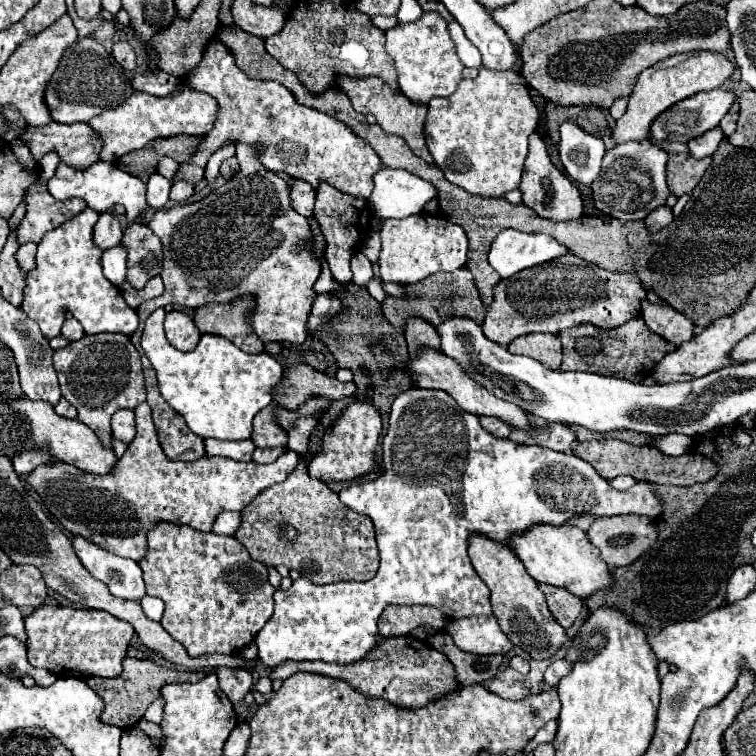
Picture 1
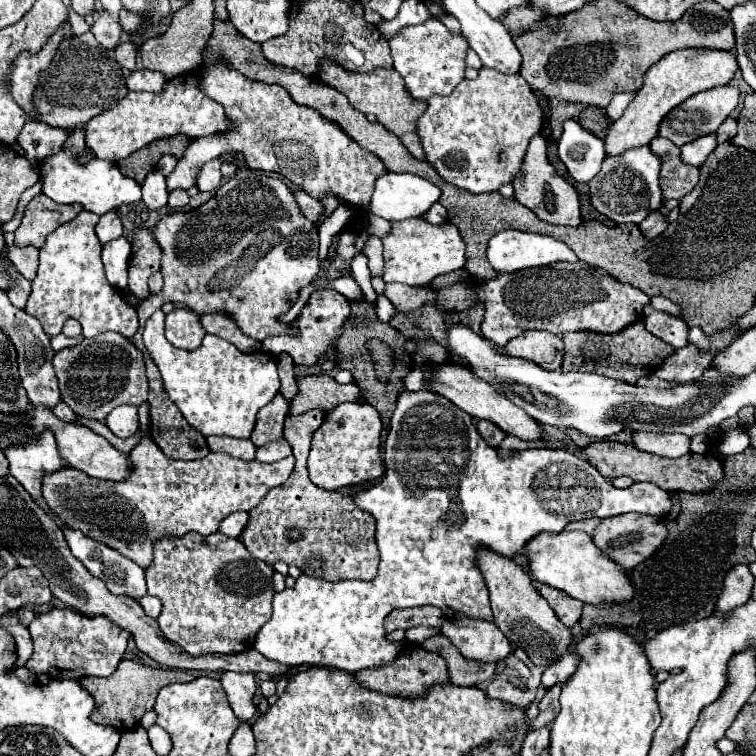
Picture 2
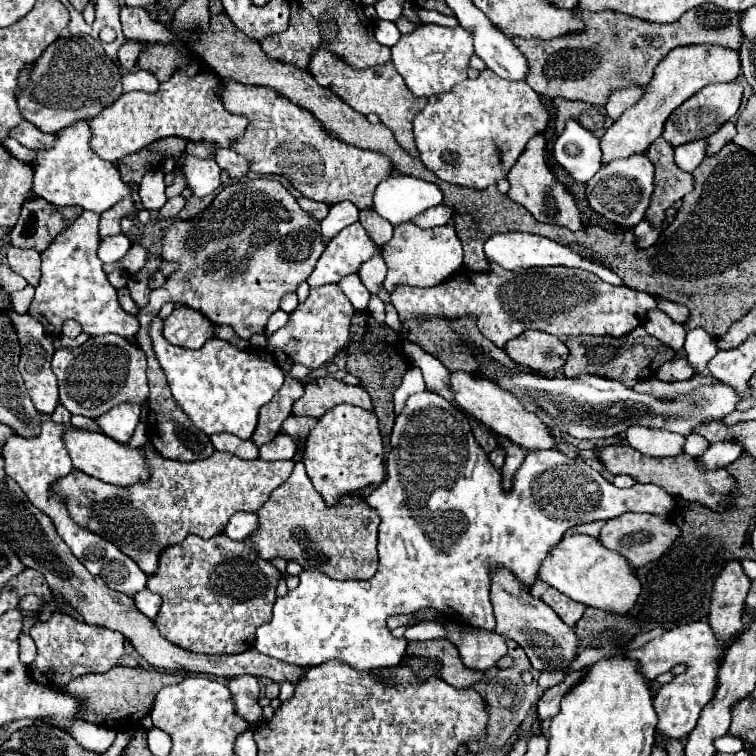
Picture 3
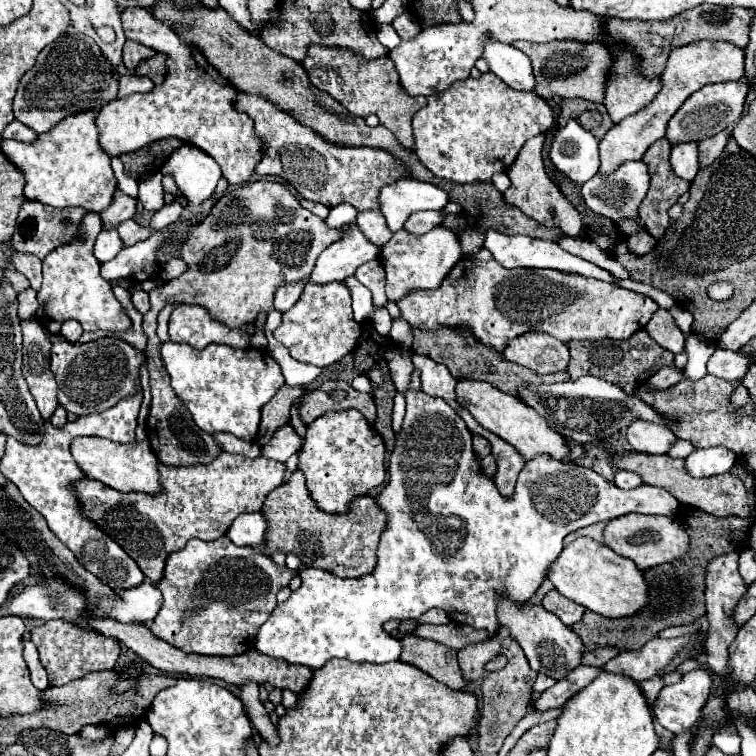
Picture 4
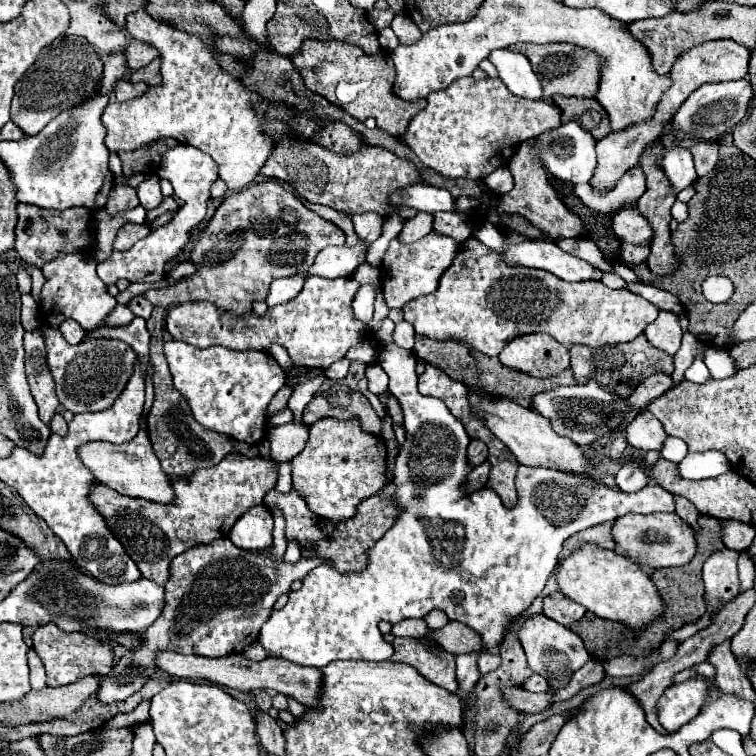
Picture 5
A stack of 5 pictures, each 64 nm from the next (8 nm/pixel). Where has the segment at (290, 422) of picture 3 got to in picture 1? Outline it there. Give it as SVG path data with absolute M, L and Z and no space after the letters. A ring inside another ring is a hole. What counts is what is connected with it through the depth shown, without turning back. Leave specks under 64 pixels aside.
M304 416L298 418L288 430L286 446L300 454L300 462L282 484L266 488L250 506L242 510L244 518L234 538L246 546L254 560L266 566L284 564L319 585L345 580L370 580L378 570L378 548L372 520L366 514L346 508L336 492L320 480L310 478L306 472L304 456L316 424L316 416Z

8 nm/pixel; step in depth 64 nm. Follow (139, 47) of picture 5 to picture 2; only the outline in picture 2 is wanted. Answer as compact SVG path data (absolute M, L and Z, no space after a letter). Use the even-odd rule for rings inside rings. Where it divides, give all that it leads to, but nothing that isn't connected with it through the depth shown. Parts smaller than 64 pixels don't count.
M122 42L122 44L114 50L114 56L116 56L116 62L118 62L122 68L134 70L136 52L138 52L138 46L136 46L134 42Z

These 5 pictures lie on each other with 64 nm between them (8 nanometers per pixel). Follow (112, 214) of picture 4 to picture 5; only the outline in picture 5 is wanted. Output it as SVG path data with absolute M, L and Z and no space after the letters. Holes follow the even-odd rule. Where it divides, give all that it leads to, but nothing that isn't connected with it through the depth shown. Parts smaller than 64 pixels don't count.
M116 184L112 188L112 194L108 196L108 204L106 204L106 210L110 214L116 214L120 210L132 210L136 208L140 202L138 202L138 196L136 196L136 190L130 188L130 186L120 186Z

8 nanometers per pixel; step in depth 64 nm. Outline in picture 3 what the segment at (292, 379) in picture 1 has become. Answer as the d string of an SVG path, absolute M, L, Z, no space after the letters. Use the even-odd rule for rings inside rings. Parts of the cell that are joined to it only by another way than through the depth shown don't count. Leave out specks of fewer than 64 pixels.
M320 378L304 386L304 396L294 402L292 412L296 416L320 418L328 408L334 408L338 404L352 404L370 412L374 410L368 392L360 386L350 386L334 378Z

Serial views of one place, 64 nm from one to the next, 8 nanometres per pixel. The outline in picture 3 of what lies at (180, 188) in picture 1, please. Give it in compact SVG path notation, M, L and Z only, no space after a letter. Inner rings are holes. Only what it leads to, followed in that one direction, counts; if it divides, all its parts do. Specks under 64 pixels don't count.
M176 196L176 198L170 198L162 208L160 208L160 212L158 212L158 218L156 218L156 222L160 222L160 220L166 220L166 218L172 218L172 216L176 216L182 208L184 208L184 198L182 196Z

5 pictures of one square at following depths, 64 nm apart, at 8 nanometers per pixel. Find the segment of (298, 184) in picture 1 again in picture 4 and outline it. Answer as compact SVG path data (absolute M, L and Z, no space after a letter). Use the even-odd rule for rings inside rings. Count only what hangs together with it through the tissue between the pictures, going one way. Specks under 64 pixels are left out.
M300 200L300 204L306 208L306 210L310 210L312 214L316 214L316 216L320 216L320 218L326 218L328 214L330 214L330 208L328 206L324 206L324 204L316 204L316 202L308 202L308 200Z

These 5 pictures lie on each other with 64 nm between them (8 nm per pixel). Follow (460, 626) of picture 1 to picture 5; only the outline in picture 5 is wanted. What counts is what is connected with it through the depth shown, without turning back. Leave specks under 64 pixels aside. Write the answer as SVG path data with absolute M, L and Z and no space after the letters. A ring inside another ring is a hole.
M480 652L456 656L456 680L458 680L458 688L462 692L470 692L480 678L480 672L476 666L478 656L480 656Z

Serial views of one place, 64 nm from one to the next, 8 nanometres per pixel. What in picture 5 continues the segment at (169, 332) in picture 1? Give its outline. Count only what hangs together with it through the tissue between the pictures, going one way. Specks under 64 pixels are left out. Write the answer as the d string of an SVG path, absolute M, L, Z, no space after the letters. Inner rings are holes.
M308 276L302 292L278 306L270 306L264 316L246 314L234 316L216 308L210 302L190 302L178 304L168 310L166 330L174 340L188 342L196 348L208 348L220 344L230 350L270 350L272 344L286 348L294 366L306 366L314 370L326 370L330 364L342 360L350 346L360 342L364 336L364 324L354 318L352 300L360 284L350 278L320 278Z

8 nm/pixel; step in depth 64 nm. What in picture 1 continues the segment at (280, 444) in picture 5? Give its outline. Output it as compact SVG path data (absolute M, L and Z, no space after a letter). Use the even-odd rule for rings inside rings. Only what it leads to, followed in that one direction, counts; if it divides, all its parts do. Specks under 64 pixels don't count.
M276 446L276 448L256 448L252 460L258 464L270 464L274 462L280 454L284 454L288 448L286 446Z

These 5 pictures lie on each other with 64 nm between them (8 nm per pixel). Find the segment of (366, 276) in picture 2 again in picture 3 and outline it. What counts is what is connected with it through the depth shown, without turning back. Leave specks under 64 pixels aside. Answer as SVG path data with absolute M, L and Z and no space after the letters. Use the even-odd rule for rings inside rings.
M372 296L370 298L370 314L374 316L374 320L378 322L378 326L386 326L386 322L384 322L384 316L386 316L386 306L384 306L384 302L378 298L378 296Z

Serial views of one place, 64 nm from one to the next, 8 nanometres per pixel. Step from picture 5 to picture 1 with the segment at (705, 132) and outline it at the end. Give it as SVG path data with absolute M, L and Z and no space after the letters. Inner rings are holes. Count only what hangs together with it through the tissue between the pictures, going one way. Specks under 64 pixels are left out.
M716 88L712 92L694 94L692 98L686 98L684 102L678 102L676 106L672 106L672 110L666 110L664 114L660 114L660 118L656 118L656 122L652 124L652 138L656 138L656 140L676 140L676 142L686 144L692 138L698 138L704 132L716 128L720 124L720 120L730 112L734 100L736 100L736 94L732 90L726 90L726 88Z

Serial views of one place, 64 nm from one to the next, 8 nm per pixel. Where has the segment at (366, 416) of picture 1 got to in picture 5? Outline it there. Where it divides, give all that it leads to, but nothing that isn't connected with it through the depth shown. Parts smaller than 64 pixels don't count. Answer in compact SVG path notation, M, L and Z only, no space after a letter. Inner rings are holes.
M320 420L310 426L306 448L290 460L292 488L304 498L308 508L320 516L320 526L332 534L338 522L356 514L362 500L386 486L386 446L380 436L360 432L358 420Z

